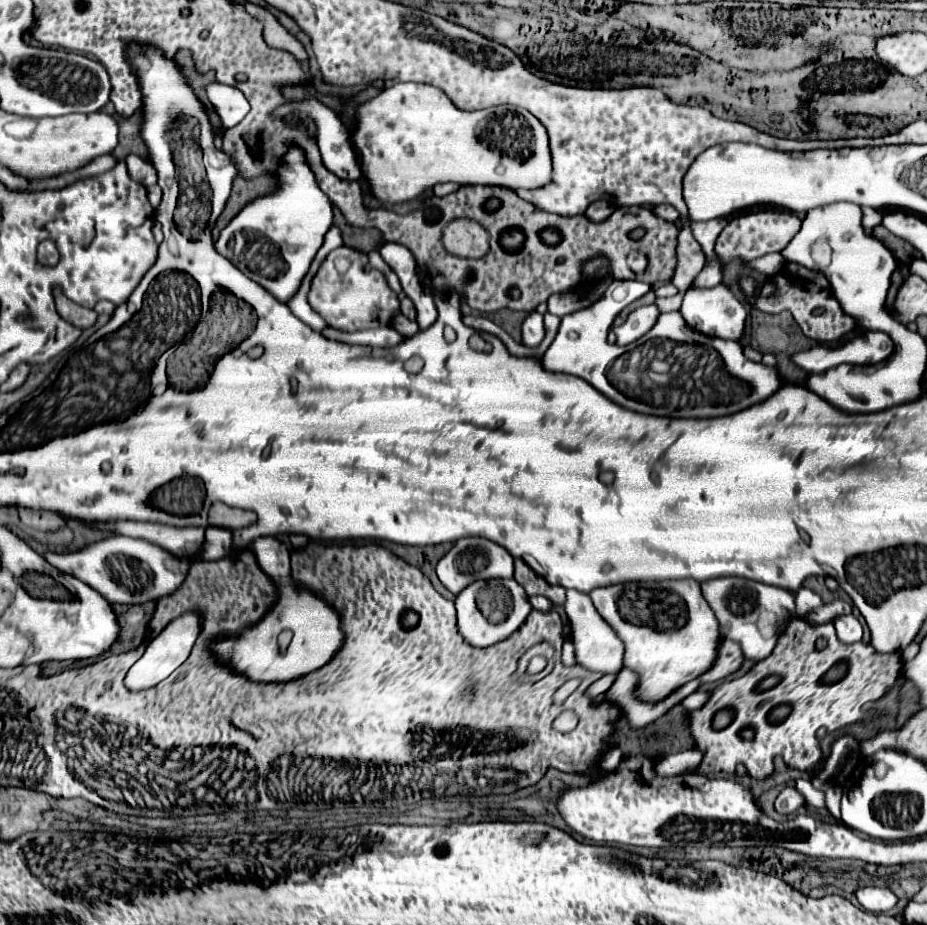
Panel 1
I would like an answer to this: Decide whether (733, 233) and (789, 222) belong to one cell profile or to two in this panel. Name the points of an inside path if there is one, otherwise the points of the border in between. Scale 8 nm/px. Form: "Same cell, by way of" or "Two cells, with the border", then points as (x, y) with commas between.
Same cell, by way of (745, 235), (782, 228)

